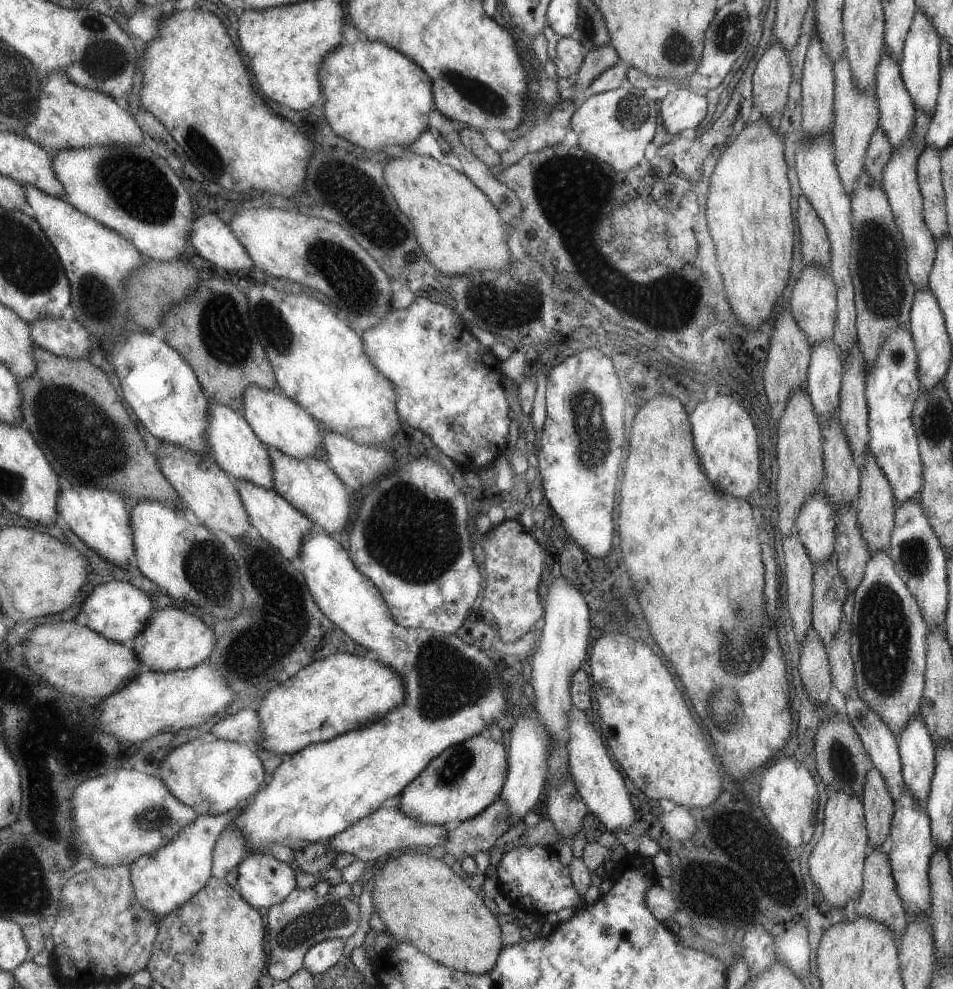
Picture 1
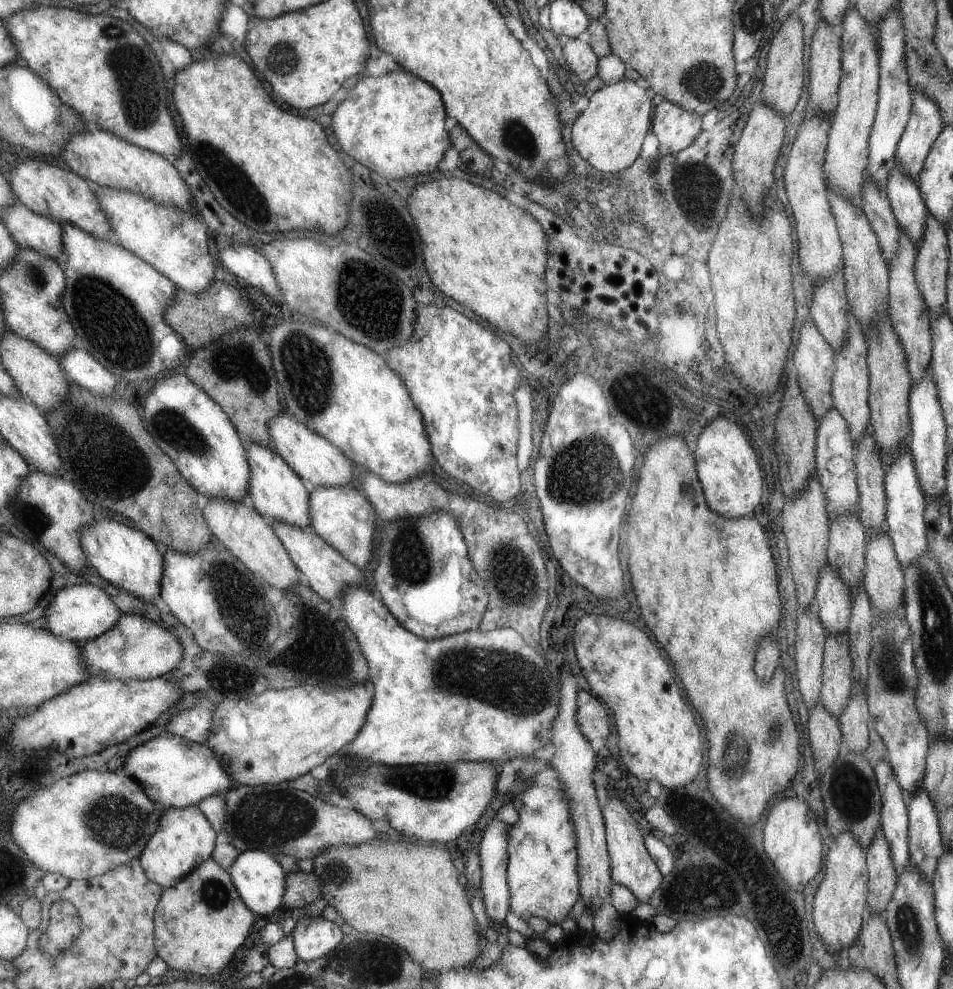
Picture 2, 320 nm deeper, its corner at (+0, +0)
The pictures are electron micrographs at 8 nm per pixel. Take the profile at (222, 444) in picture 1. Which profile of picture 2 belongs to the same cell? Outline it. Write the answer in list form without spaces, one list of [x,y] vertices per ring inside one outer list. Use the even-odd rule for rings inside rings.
[[[246,440],[248,459],[250,462],[250,498],[262,515],[272,520],[286,522],[301,528],[312,526],[310,513],[311,486],[303,480],[296,470],[275,451],[274,448],[263,446]]]

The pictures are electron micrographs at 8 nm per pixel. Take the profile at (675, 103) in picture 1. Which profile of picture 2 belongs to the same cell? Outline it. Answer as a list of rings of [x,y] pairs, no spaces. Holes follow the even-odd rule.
[[[669,101],[657,105],[652,120],[652,132],[658,140],[660,155],[673,155],[687,148],[701,130],[698,114],[683,110]]]

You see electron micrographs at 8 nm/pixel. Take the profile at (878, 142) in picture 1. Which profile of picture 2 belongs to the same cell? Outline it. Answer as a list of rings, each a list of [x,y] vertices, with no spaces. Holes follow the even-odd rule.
[[[866,177],[862,190],[860,208],[867,216],[868,222],[879,239],[880,251],[887,263],[897,254],[900,228],[890,207],[889,199],[884,190],[878,189]]]

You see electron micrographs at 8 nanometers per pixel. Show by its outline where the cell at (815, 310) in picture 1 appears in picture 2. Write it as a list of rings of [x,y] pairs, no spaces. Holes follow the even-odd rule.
[[[809,318],[799,331],[797,346],[792,355],[793,366],[797,372],[796,381],[798,382],[802,394],[815,418],[819,420],[829,409],[833,409],[832,403],[832,378],[833,370],[833,349],[832,346],[823,338],[820,331],[817,330],[814,322]]]

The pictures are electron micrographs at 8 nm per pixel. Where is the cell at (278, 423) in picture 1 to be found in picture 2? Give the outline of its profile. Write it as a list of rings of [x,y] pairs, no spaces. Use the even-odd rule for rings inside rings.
[[[290,412],[282,413],[270,422],[270,433],[275,451],[310,486],[342,487],[351,480],[351,461],[347,460],[347,456]]]

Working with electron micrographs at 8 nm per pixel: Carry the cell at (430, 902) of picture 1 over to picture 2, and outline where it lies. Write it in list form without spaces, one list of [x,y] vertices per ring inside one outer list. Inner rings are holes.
[[[375,839],[359,845],[328,846],[313,859],[313,872],[320,882],[319,897],[336,910],[345,923],[356,931],[373,933],[398,944],[425,972],[440,973],[469,966],[480,954],[478,932],[469,900],[459,886],[457,870],[453,868],[451,854],[437,845],[415,844],[415,841],[397,841],[375,844]]]

